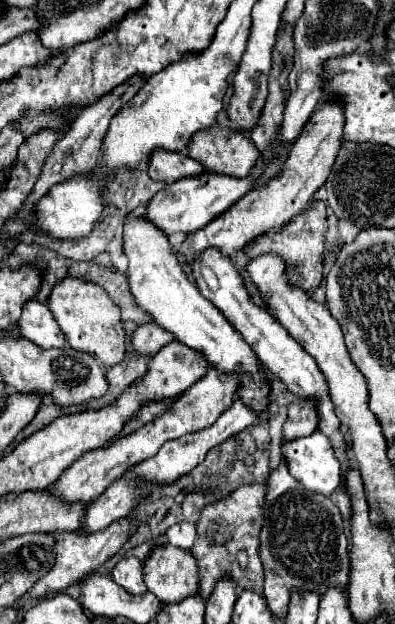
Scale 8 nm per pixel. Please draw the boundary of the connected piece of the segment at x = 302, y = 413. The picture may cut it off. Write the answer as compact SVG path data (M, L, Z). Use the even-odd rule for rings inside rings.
M297 398L289 404L289 418L283 426L283 442L309 436L319 426L317 402L313 398Z

